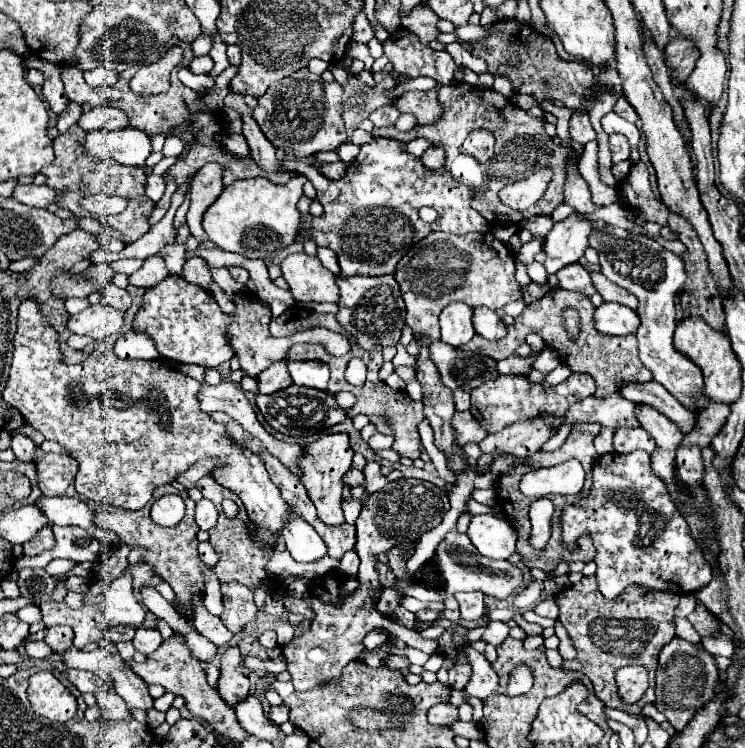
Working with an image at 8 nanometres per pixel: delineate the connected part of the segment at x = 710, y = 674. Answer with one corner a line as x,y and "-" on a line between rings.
674,638
670,644
666,644
660,652
660,662
656,670
656,702
654,706
668,718
668,722
682,730
686,722
710,700
714,698
714,688
720,682
718,668
714,664
714,656
708,652
698,652
694,644

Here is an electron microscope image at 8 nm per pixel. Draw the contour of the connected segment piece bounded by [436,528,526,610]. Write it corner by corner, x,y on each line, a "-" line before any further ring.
452,528
444,536
444,540
438,544
438,548
436,548
436,564
440,568
440,574
446,580
445,590
447,596
443,604
444,608
448,610
459,610
453,609
449,605
449,599
456,592
474,592
474,590
480,590
486,596
508,598
510,594
514,594
514,592
518,592
518,590
522,590
526,586
526,582
522,578
522,570
518,570
514,564
510,564
506,560
488,560
488,558
482,558
478,554
478,550
474,550
470,538
466,534
462,534
462,532
458,532
456,528

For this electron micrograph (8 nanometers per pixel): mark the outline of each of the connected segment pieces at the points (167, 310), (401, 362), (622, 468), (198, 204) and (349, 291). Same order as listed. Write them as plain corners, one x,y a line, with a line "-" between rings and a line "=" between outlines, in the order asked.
170,274
160,284
144,292
140,310
134,318
134,328
150,332
160,356
168,360
218,368
234,356
230,344
226,344
226,322
230,322
230,314
220,310
210,292
186,282
182,276
=
398,342
395,347
397,349
397,353
396,356
394,356
392,359
394,367
411,366
417,371
416,358
409,355
400,342
=
634,450
630,454
604,454
598,456
592,464
592,490
586,498
578,498
574,504
566,506
560,516
562,528
562,546
570,552
578,550
578,538
582,534
592,536
596,546
596,580
598,590
604,598
618,598
624,594
628,586
640,586
642,592
674,592
674,594
692,594
704,588
710,580
710,566
702,554
698,554
698,546
690,538
688,522
682,518
678,508
674,506
666,484
652,472
650,454
644,450
=
208,164
198,170
198,176
194,176
194,182
190,184
190,210
186,216
186,222
190,226
190,232
202,240
202,216
206,208
220,196
224,190
222,184
222,166
220,164
=
382,274
382,276
350,276
350,278
336,278
336,284
340,288
340,302
338,302
338,322
346,328
346,332
356,338
356,344
364,350
374,348
376,344
380,346
394,346
402,334
404,322
406,322
406,308
402,302
402,294
400,294
400,286
394,280
394,276
390,274

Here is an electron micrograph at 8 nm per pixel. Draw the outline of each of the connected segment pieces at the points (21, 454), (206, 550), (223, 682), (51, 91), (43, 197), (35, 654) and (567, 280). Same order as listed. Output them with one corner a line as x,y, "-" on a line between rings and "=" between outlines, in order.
14,432
14,434
12,434
12,444
10,444
10,446
12,446
12,450
14,450
14,454
16,454
18,460
32,462
34,452
36,452
36,444
34,444
28,436
=
202,542
202,544
198,546
198,552
200,552
200,558
204,560
204,564
214,566
214,564
218,562
218,554
212,550
212,546
210,546
208,542
=
228,646
220,652
220,682
218,692
228,706
234,706
238,698
246,698
250,688
248,676
242,674
242,656
238,646
=
30,56
26,60
26,66
28,68
38,68
44,74
42,92
44,92
44,98
50,104
52,112
56,112
56,114
64,112
64,108
68,104
68,96
64,92
62,80
60,80
60,66
52,64
52,62
44,60
44,58
38,58
38,56
=
16,184
14,192
12,192
12,198
16,202
22,202
22,204
34,206
34,208
46,208
48,204
52,204
56,200
56,196
58,196
56,190
50,190
48,186
36,186
36,184
28,184
28,186
=
40,640
40,642
28,642
28,644
26,644
26,654
28,654
28,658
42,660
42,658
46,658
48,654
52,654
52,650
50,650
50,646
46,646
46,644
=
580,264
564,266
562,270
558,270
556,278
558,278
558,286
564,288
564,290
580,292
584,296
592,296
596,292
594,284
592,284
592,278
590,278
590,272

